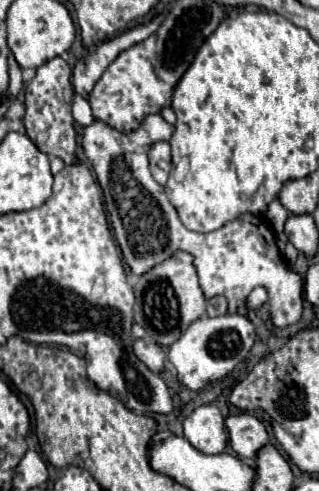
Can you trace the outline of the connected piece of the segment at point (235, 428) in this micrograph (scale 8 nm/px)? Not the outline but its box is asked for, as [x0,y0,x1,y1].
[226,413,268,459]

